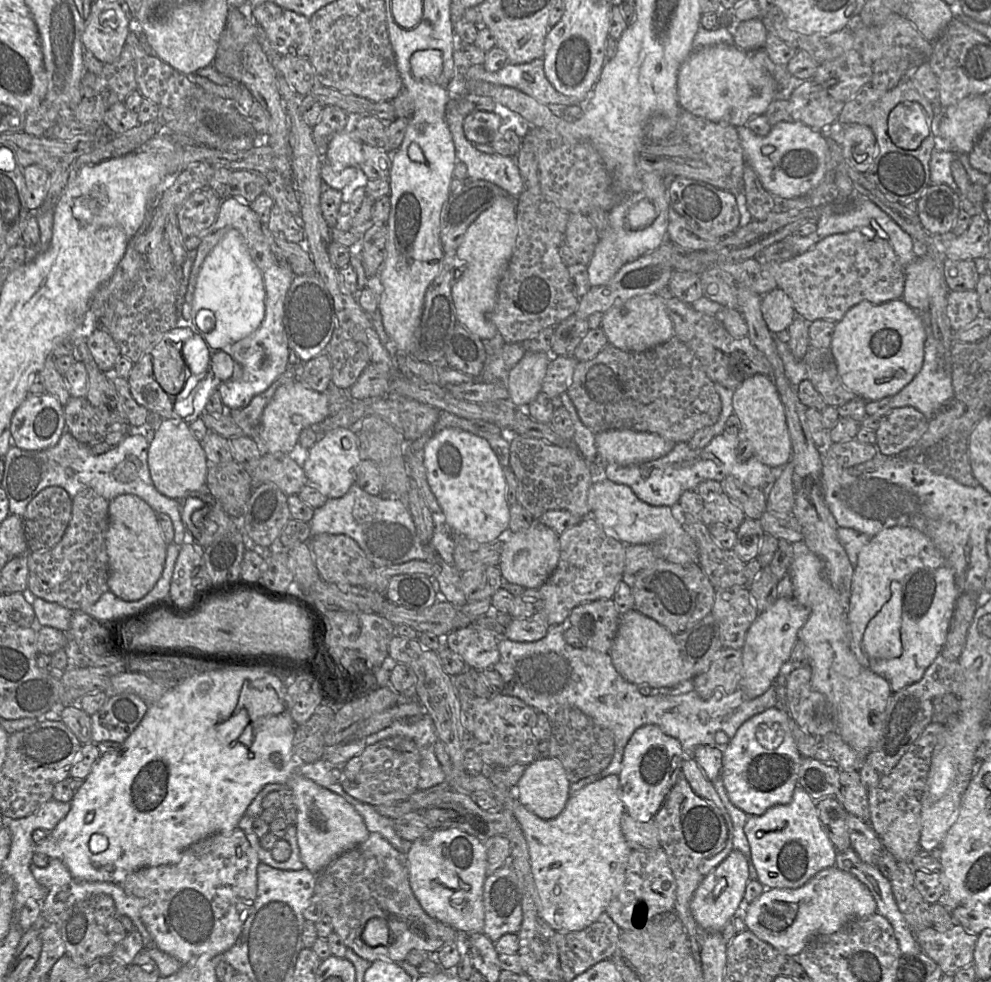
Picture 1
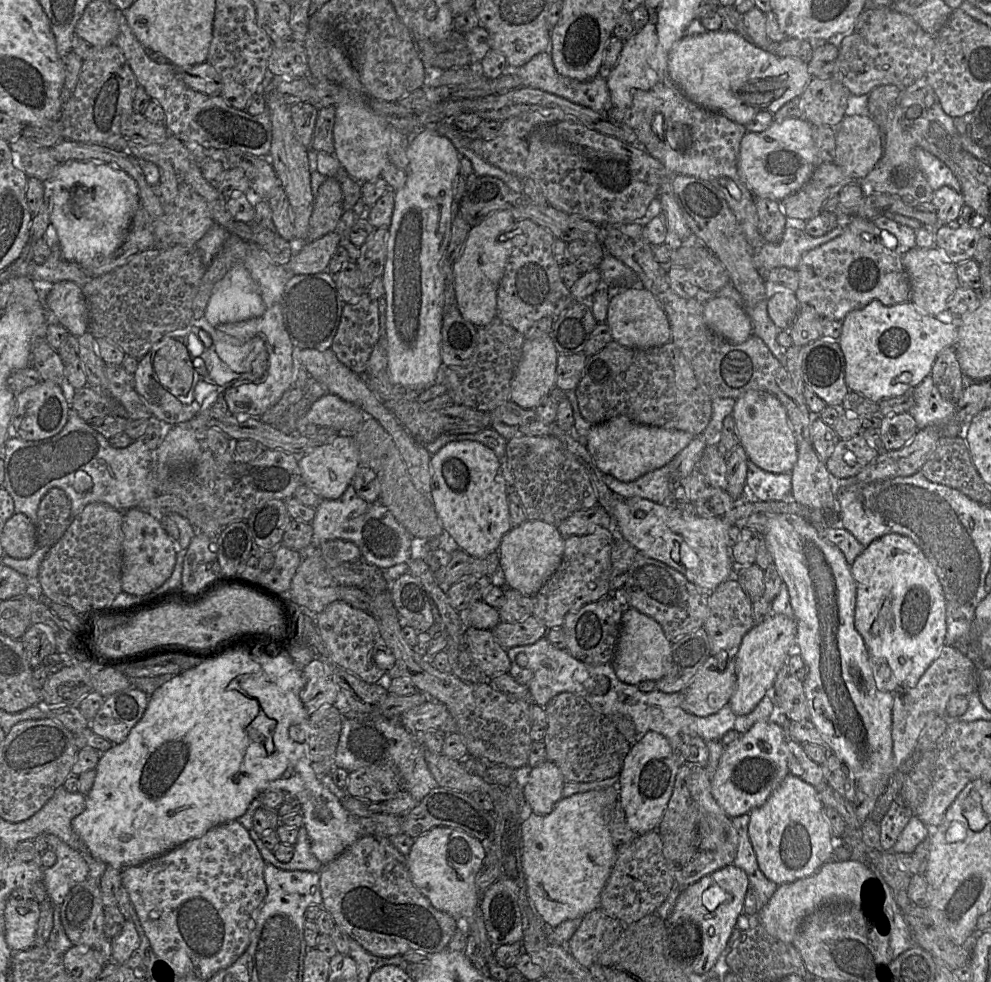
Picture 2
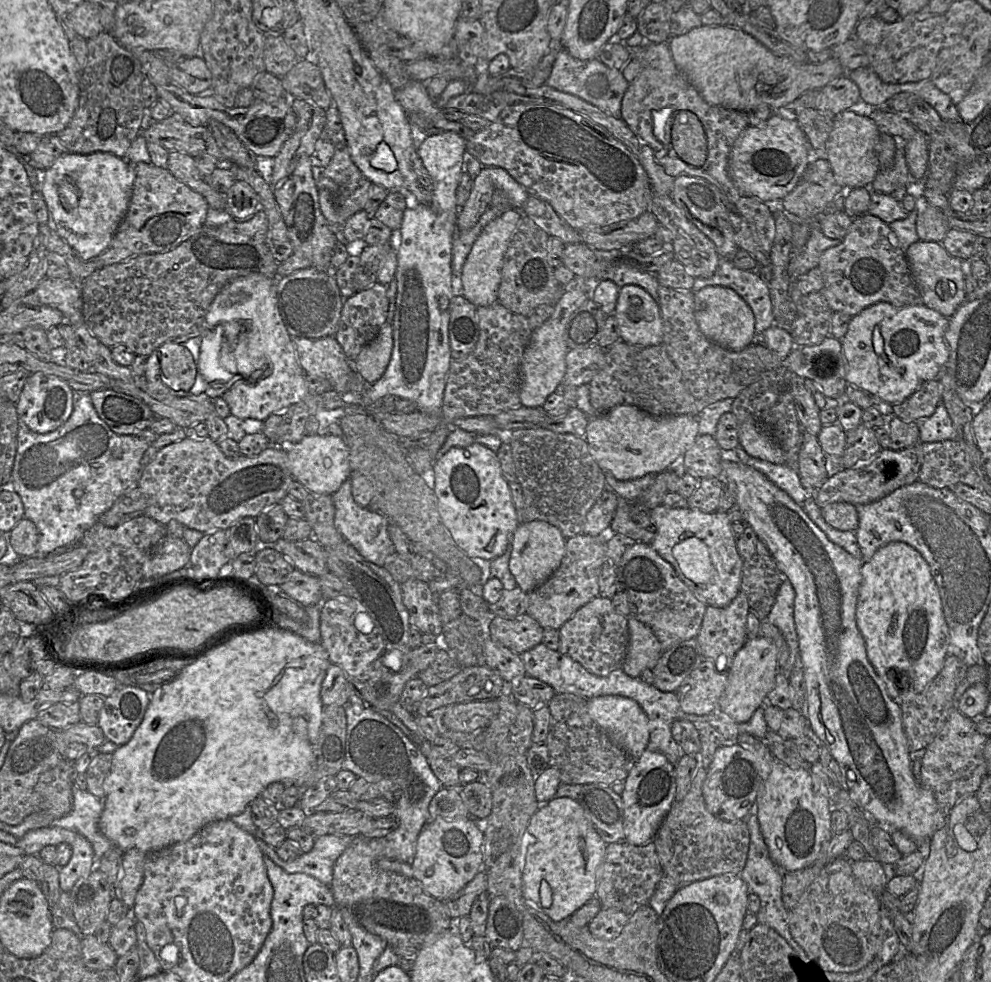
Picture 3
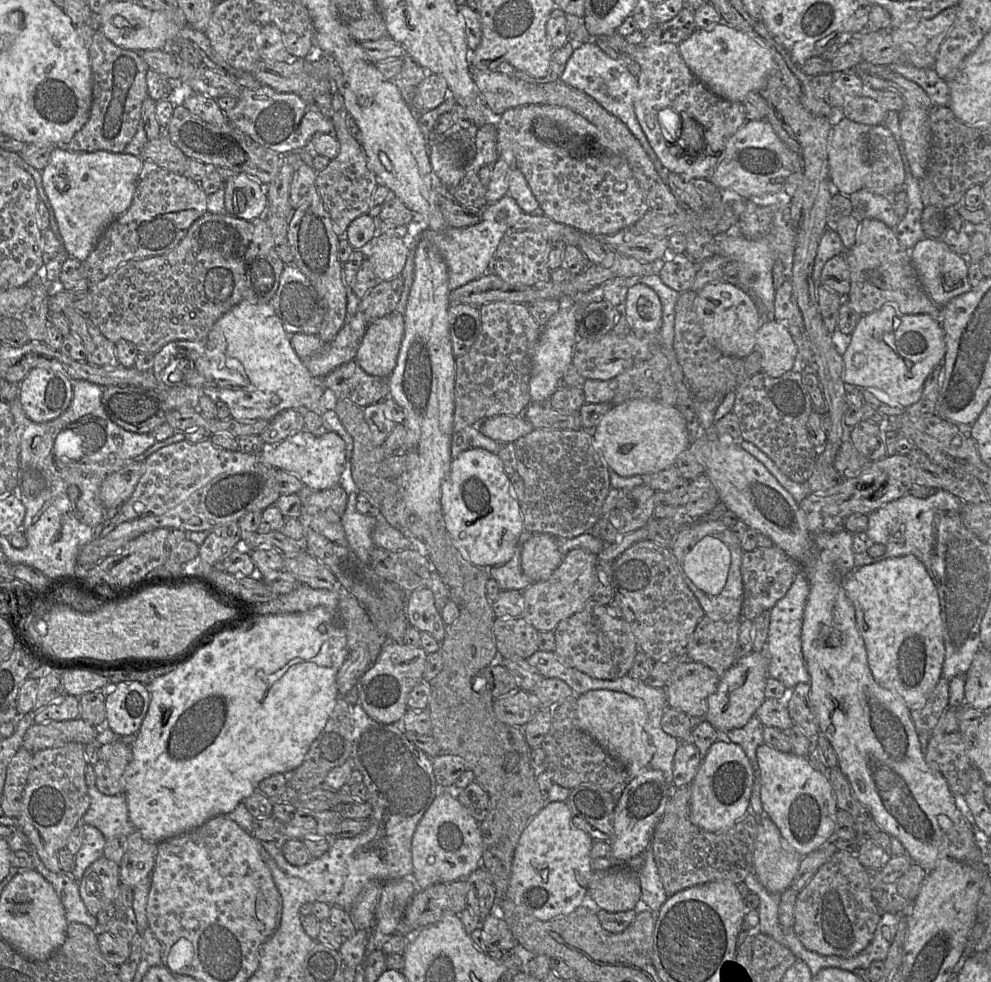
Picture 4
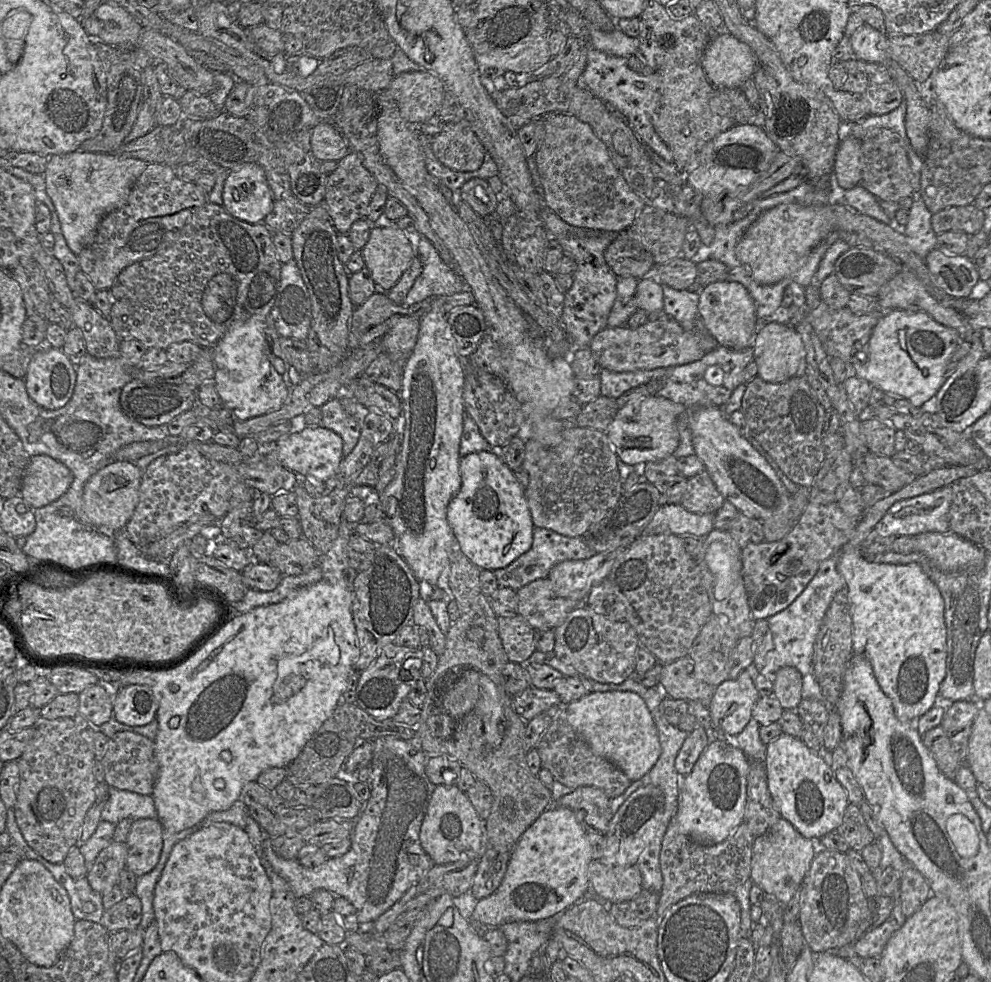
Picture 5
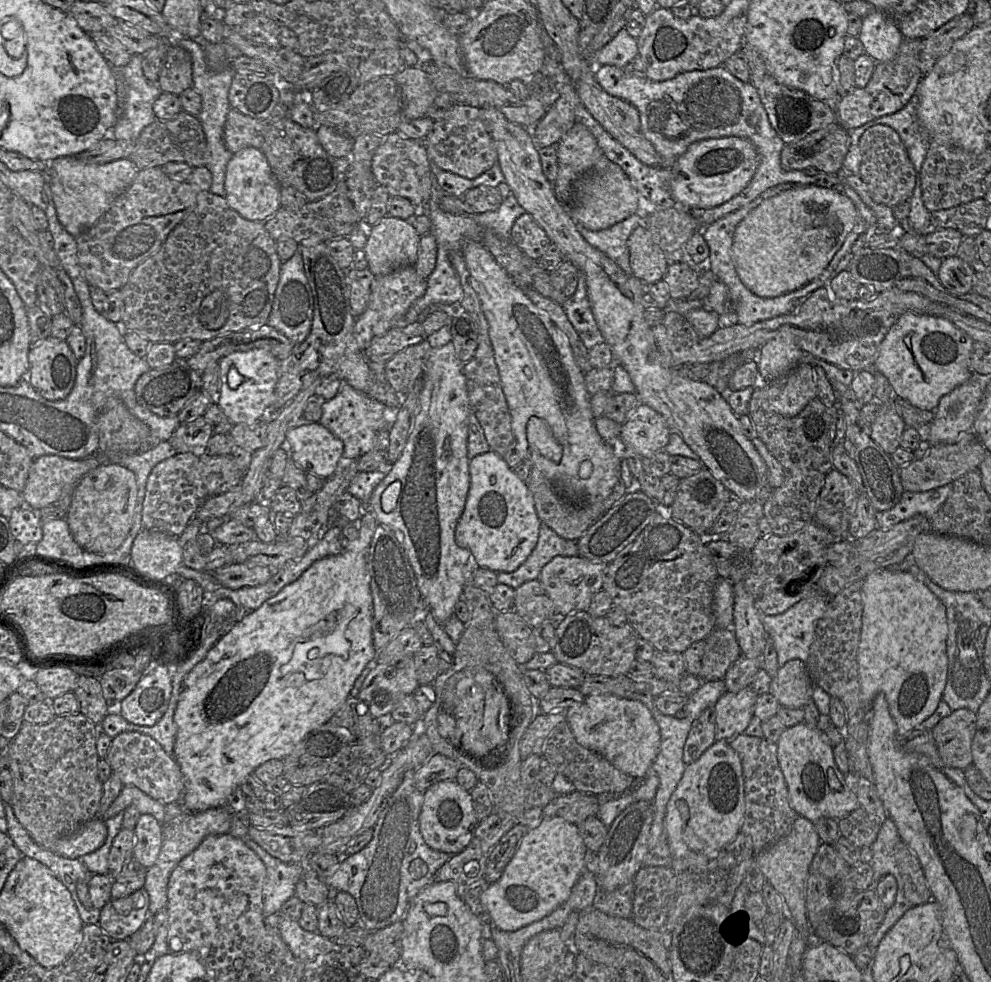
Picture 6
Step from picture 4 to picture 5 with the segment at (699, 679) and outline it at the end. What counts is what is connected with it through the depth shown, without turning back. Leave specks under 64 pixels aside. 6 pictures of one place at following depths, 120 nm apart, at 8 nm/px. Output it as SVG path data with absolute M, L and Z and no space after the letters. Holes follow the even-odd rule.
M688 656L663 664L660 683L669 697L696 700L707 708L717 687L693 675L693 662Z

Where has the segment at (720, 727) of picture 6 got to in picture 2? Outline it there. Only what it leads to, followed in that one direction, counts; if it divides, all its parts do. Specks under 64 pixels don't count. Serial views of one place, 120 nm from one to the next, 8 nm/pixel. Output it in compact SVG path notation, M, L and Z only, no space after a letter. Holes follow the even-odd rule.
M771 613L765 621L746 633L734 657L736 688L728 705L735 715L749 714L766 695L767 690L773 686L779 668L792 655L795 639L794 618L782 614Z

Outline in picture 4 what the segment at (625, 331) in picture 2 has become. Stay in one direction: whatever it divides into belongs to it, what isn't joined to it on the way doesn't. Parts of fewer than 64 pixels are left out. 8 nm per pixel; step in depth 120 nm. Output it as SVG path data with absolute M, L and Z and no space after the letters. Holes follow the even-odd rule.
M638 283L629 287L621 308L634 334L658 334L663 310L659 296L649 286Z

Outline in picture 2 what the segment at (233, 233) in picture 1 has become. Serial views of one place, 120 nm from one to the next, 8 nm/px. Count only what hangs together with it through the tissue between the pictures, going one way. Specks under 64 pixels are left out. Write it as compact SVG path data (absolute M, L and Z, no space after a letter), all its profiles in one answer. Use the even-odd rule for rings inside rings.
M234 264L211 293L205 318L213 325L235 323L261 316L265 305L247 268Z

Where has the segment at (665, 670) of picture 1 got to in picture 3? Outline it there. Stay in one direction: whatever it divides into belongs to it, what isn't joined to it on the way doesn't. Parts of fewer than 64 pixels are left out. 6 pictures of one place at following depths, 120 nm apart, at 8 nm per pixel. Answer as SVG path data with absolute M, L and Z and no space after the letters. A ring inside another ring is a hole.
M632 615L626 618L629 628L629 646L621 669L631 678L637 678L643 670L654 669L663 649L647 625Z

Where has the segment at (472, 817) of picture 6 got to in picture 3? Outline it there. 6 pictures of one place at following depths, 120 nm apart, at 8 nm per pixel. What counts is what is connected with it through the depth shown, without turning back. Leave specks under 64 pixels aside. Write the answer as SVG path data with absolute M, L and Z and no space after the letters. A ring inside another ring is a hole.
M473 818L428 821L418 835L411 863L413 877L430 896L446 901L461 890L483 866L483 822Z

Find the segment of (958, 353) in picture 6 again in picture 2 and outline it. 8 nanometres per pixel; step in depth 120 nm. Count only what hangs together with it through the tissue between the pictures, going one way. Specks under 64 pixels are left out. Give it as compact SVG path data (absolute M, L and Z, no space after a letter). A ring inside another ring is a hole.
M872 300L842 321L838 343L845 360L845 383L850 391L878 403L902 396L931 374L938 353L955 345L958 329L956 324L923 314L910 301L885 306Z

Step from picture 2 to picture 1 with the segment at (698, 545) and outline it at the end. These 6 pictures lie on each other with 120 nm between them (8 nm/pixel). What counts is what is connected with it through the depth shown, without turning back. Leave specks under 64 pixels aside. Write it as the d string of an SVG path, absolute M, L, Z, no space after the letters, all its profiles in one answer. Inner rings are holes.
M610 480L592 483L588 492L590 513L605 532L624 544L649 544L658 552L658 558L685 565L696 562L697 546L682 527L677 509L651 506L641 501L632 489Z

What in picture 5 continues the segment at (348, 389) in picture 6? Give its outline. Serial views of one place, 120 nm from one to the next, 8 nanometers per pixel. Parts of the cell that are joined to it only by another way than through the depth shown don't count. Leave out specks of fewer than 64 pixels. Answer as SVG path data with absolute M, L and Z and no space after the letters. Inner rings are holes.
M338 398L329 400L320 408L320 426L332 430L342 438L343 456L348 456L359 440L362 425L344 410Z

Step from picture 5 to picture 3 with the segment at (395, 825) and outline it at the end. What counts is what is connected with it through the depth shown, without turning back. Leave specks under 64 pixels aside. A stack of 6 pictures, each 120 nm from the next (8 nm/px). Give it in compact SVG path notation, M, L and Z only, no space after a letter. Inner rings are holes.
M349 702L343 705L346 712L346 746L342 769L353 772L376 785L381 797L394 804L394 815L398 820L398 827L384 837L369 840L369 846L378 858L388 858L401 862L412 863L418 835L428 822L428 806L434 795L441 789L442 784L432 772L426 758L408 737L393 723L378 711L369 707ZM331 834L316 836L313 848L309 852L302 853L291 862L282 860L276 853L275 848L263 840L256 837L255 840L262 853L286 872L304 873L330 886L333 879L334 863L351 844L354 837Z

